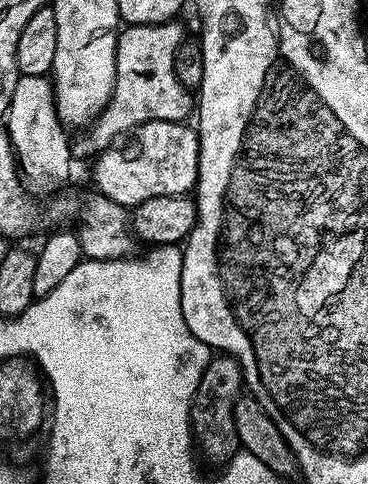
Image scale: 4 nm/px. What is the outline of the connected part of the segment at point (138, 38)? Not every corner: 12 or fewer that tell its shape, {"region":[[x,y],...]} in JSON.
{"region":[[178,22],[117,32],[117,77],[72,155],[96,157],[147,122],[188,121]]}

